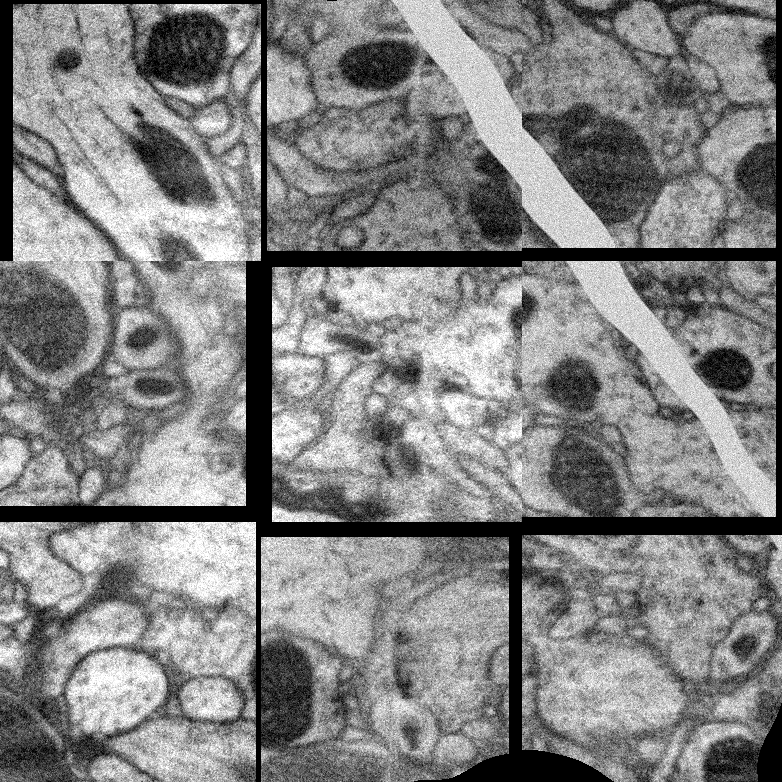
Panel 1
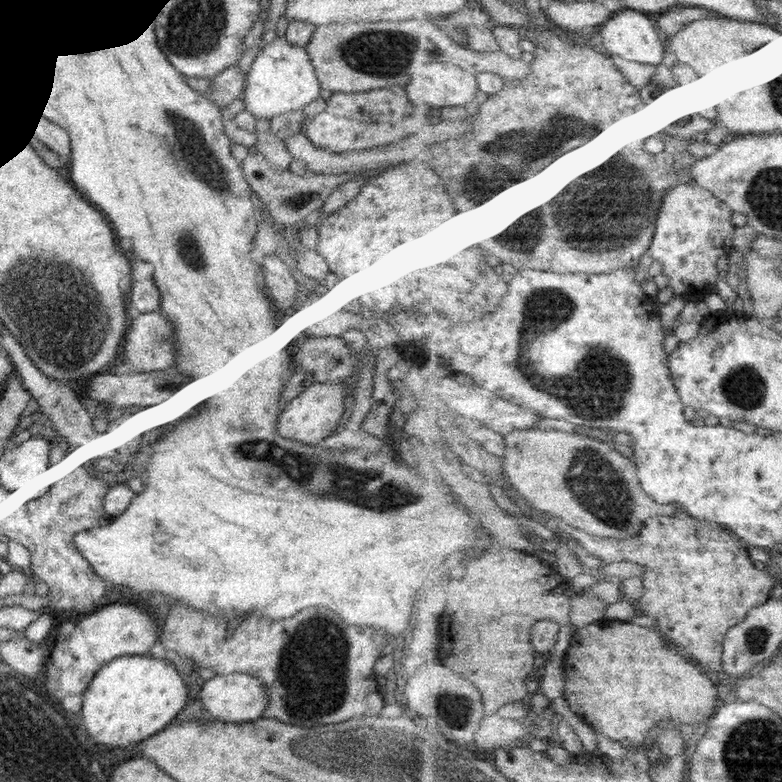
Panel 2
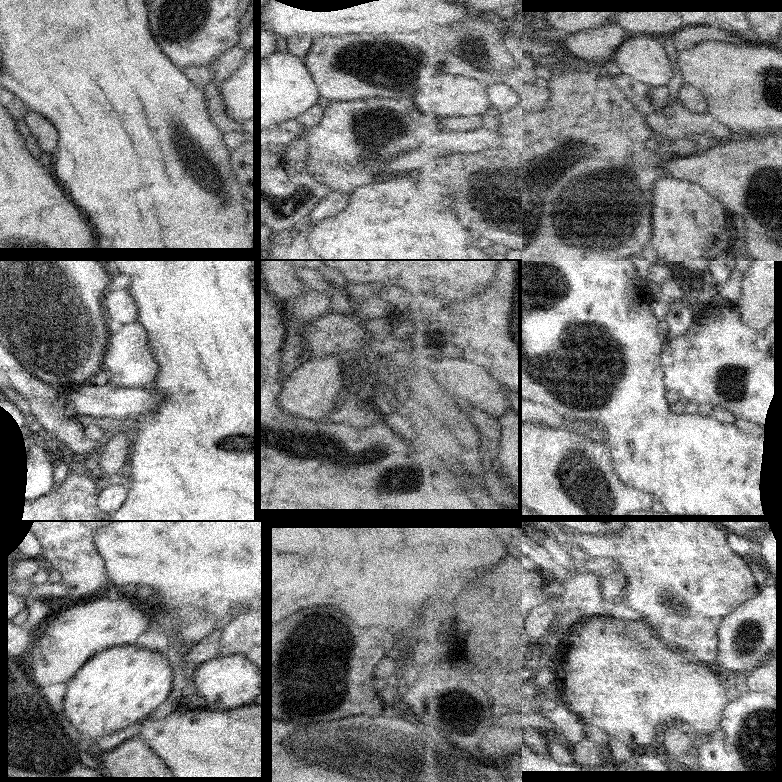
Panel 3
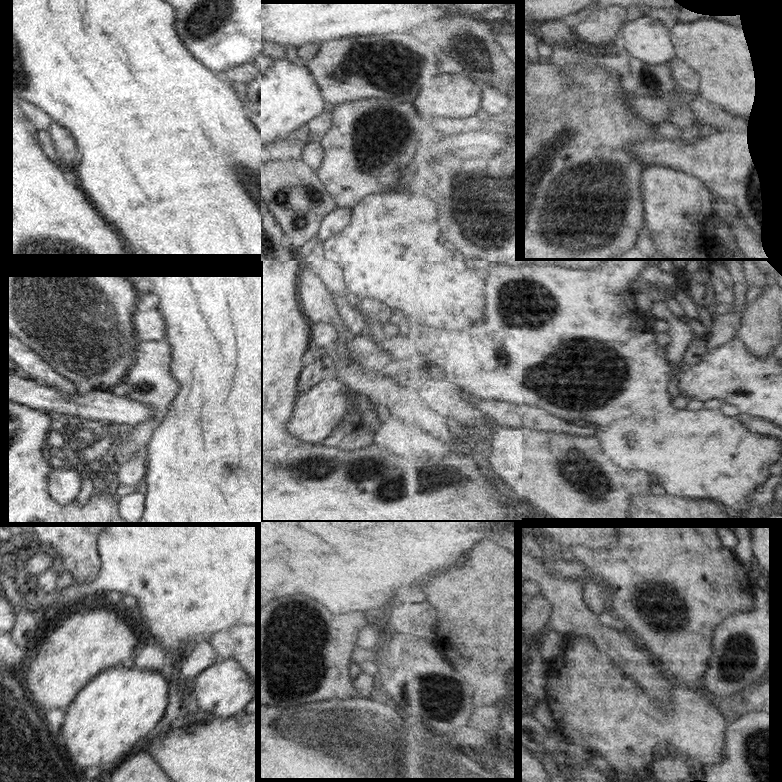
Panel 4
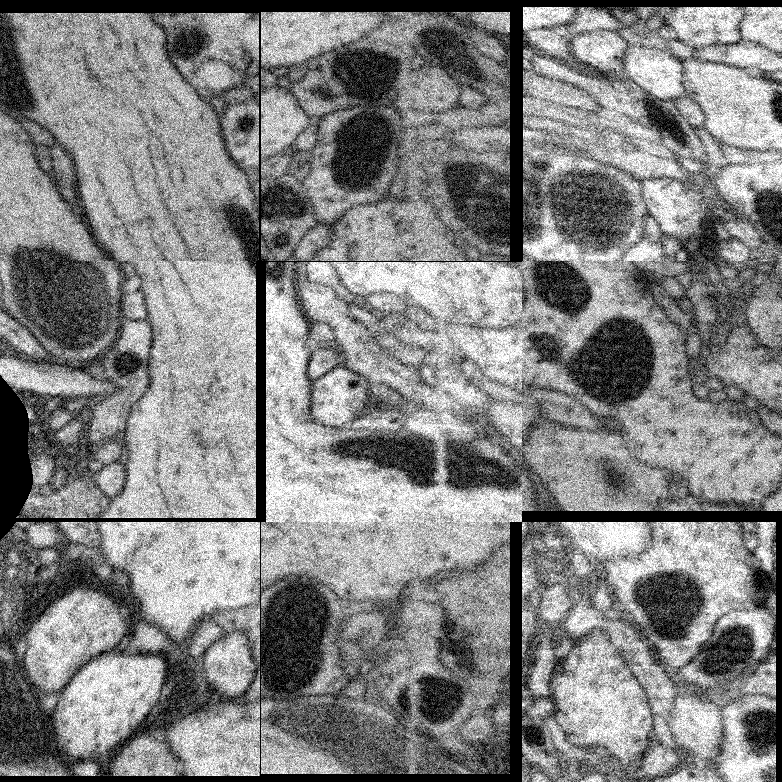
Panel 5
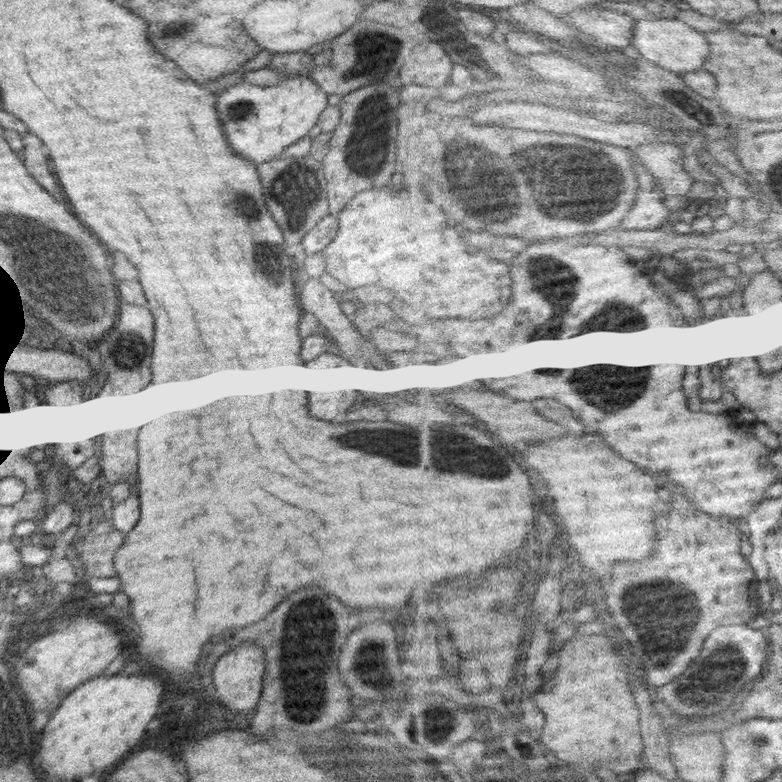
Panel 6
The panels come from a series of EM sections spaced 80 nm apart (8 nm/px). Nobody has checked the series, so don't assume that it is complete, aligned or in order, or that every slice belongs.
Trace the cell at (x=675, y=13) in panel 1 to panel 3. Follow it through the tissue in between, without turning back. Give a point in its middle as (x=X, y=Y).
(x=687, y=37)

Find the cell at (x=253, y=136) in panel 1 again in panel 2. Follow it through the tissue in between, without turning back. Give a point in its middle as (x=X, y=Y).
(x=273, y=148)

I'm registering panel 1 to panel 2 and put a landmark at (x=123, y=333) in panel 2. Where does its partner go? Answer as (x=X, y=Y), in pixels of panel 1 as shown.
(x=104, y=332)

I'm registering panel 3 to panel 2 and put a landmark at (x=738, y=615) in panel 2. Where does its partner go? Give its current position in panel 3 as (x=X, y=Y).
(x=729, y=605)

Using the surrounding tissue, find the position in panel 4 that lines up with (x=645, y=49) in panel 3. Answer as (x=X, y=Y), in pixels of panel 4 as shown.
(x=641, y=26)

